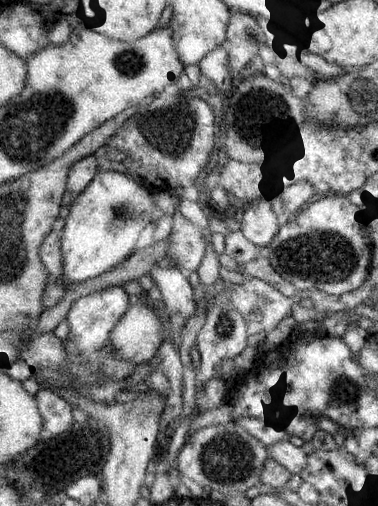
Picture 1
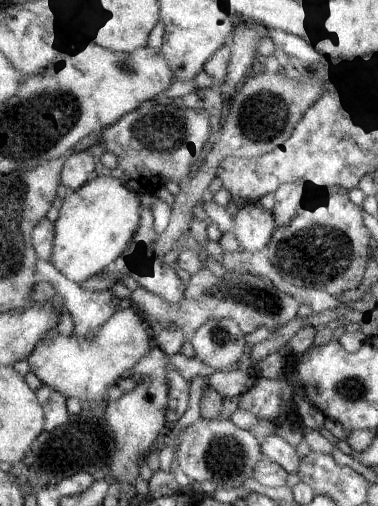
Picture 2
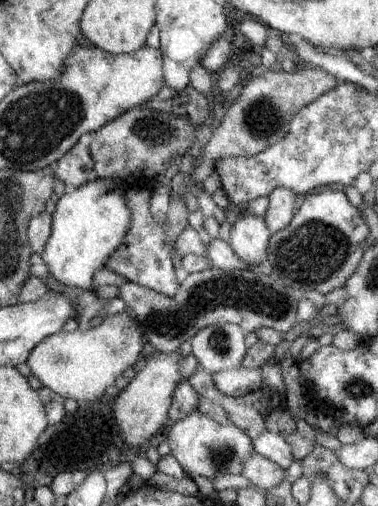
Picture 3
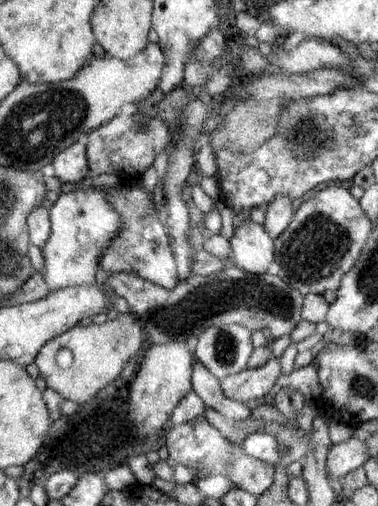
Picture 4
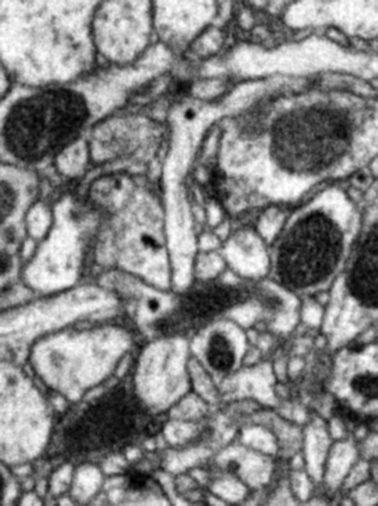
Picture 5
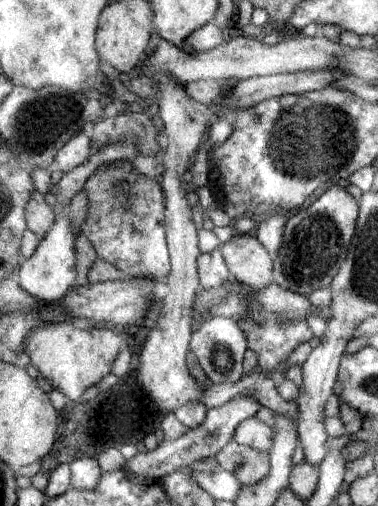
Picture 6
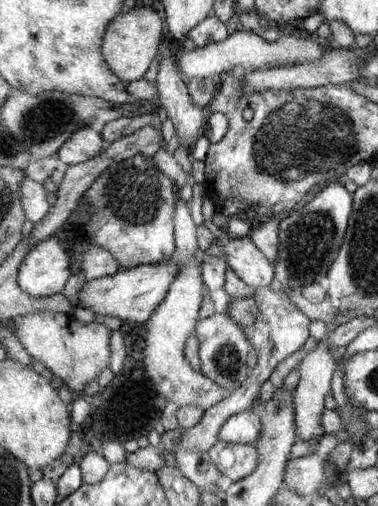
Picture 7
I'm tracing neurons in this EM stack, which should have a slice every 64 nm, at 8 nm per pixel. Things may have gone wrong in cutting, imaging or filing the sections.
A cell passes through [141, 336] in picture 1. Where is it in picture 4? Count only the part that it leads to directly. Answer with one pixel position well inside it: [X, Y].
[99, 355]

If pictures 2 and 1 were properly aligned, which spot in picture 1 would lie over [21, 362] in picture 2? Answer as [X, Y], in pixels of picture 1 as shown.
[21, 368]

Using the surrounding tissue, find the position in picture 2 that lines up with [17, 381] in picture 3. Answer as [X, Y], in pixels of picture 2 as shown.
[17, 381]

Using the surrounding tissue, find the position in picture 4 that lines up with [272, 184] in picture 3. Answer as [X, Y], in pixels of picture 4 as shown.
[274, 184]

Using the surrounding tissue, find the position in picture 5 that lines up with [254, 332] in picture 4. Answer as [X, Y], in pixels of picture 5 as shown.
[248, 331]

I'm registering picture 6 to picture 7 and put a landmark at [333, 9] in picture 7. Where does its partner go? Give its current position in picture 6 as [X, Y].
[335, 8]

